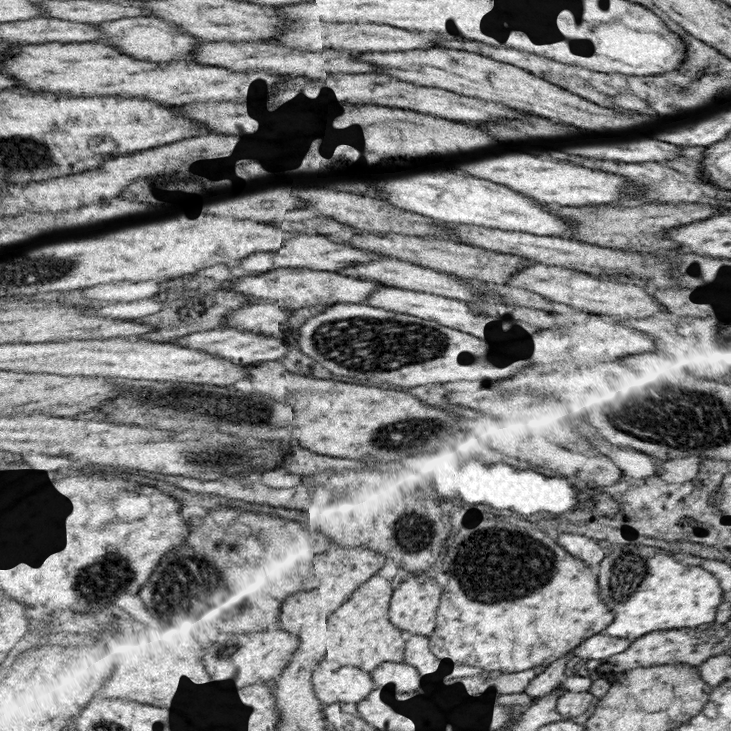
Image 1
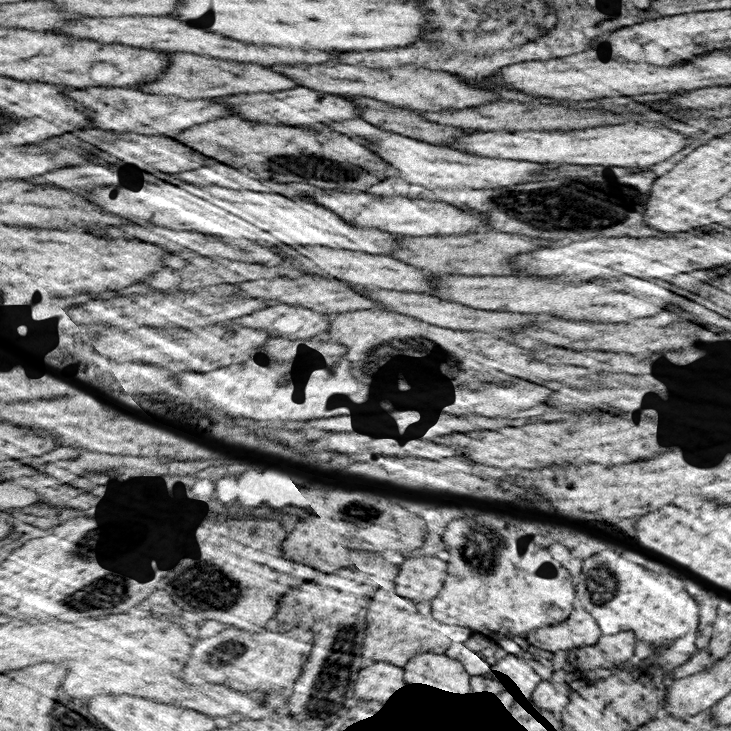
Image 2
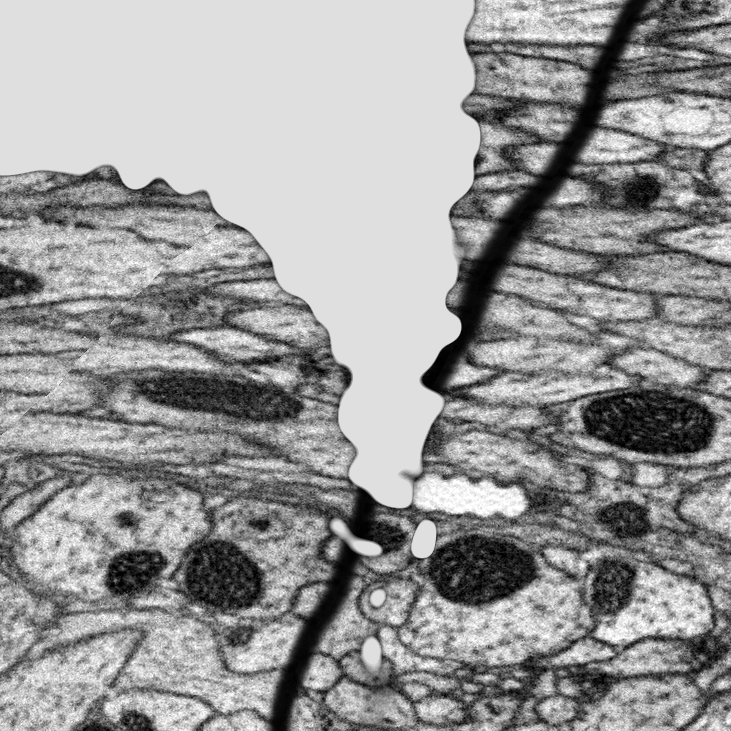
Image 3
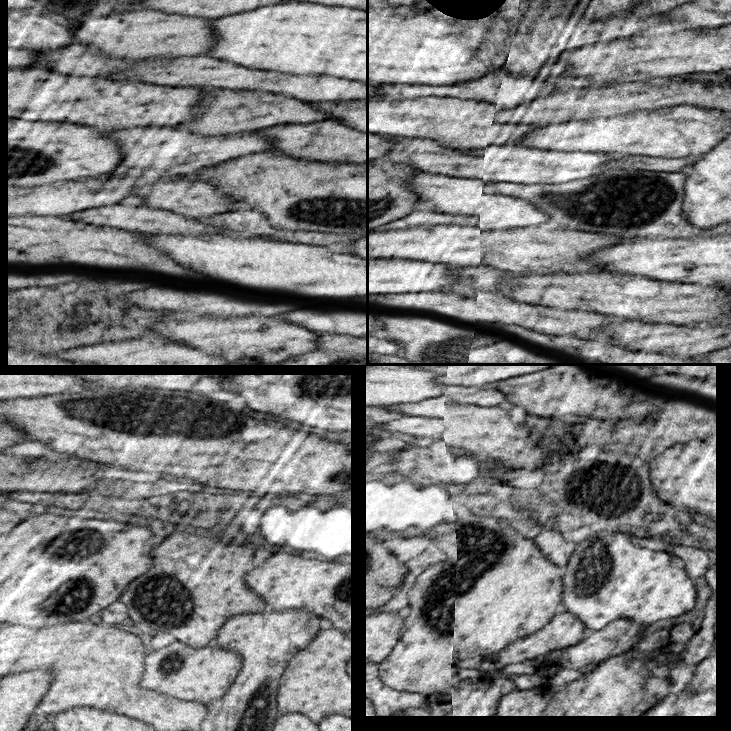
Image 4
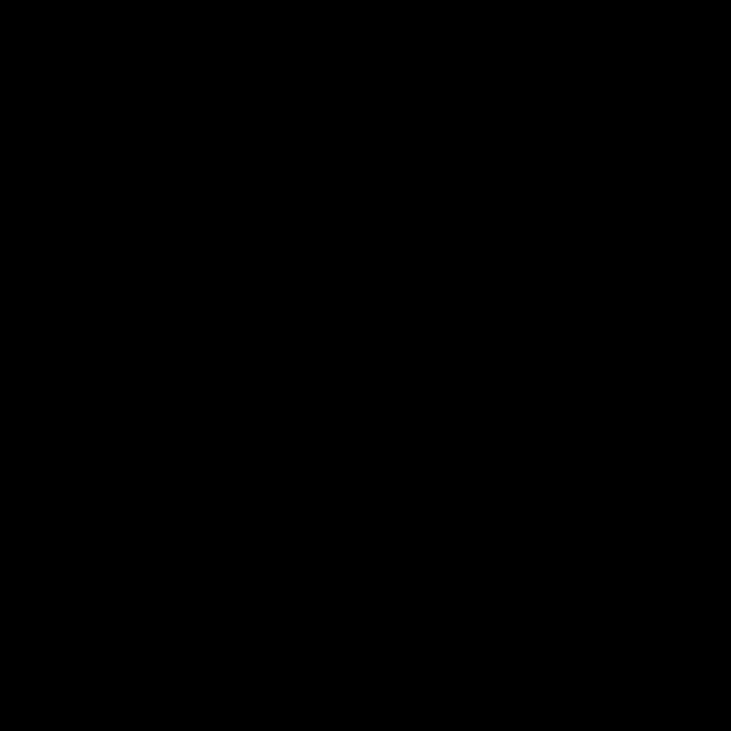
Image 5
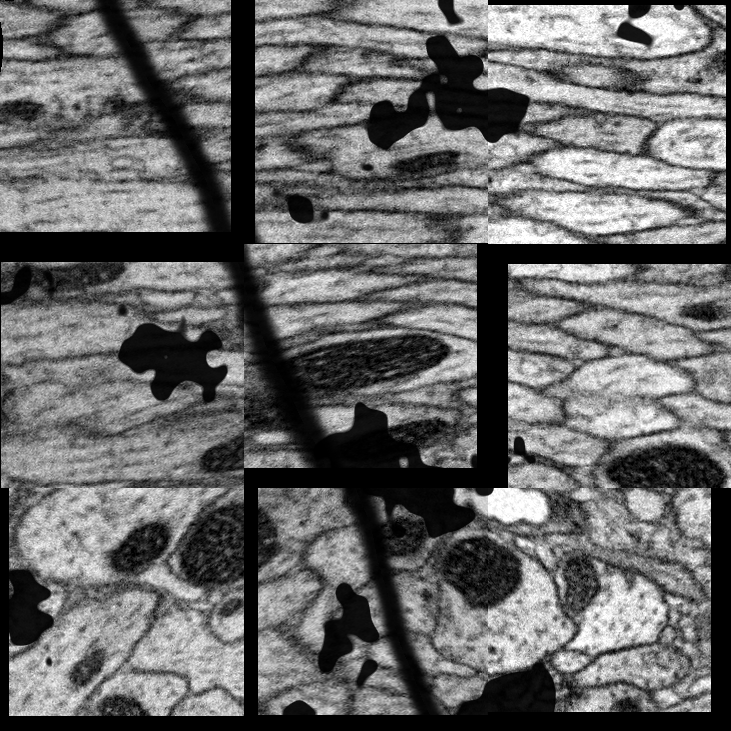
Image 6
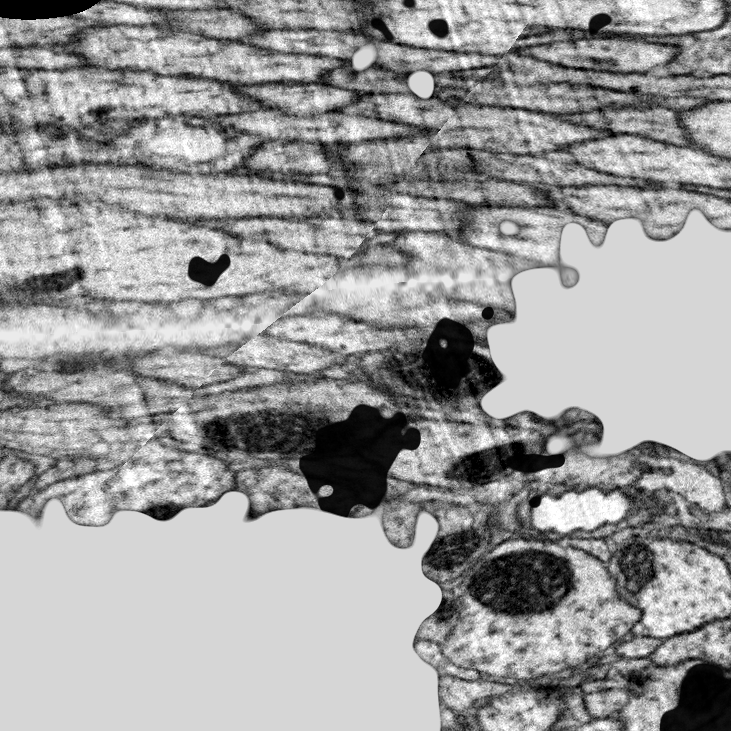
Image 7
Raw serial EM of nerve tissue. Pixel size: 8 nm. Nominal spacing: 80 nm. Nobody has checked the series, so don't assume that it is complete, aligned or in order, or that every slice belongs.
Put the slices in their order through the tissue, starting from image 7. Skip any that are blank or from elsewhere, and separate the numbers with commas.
7, 6, 1, 3, 4, 2

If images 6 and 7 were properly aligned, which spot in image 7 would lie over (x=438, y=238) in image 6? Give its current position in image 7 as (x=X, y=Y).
(x=413, y=225)

